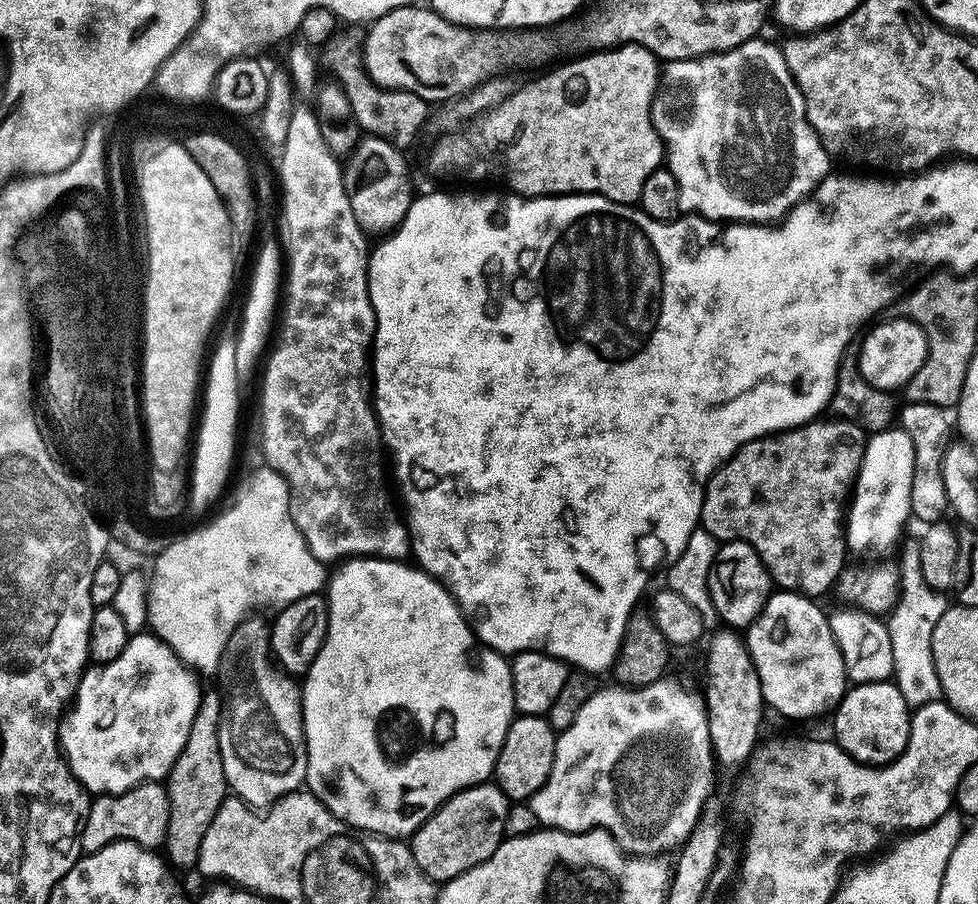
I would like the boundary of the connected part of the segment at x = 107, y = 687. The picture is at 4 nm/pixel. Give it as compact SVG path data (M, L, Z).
M132 634L129 635L128 644L122 650L122 654L118 654L118 658L114 658L114 662L103 665L99 668L96 666L85 667L84 672L80 675L80 681L76 683L76 693L71 701L70 707L66 714L61 715L58 721L58 741L59 749L68 763L69 770L74 774L74 778L80 784L85 792L93 797L98 796L117 796L131 788L137 788L140 784L149 782L160 782L167 777L171 768L175 764L175 760L179 758L183 747L186 746L190 733L191 723L194 722L194 716L198 712L198 706L202 693L202 685L200 686L197 673L187 668L182 661L174 654L174 650L170 650L170 646L166 646L155 634Z

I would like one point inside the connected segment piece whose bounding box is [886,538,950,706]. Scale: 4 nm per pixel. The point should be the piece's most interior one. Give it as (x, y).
(911, 620)

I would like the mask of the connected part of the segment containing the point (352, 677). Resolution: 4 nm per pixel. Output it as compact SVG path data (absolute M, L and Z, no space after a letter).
M361 556L359 558L349 558L339 565L336 573L329 575L326 580L326 599L328 602L328 629L326 638L314 658L314 662L308 668L302 677L302 703L304 705L304 737L308 747L308 779L306 781L307 791L319 798L324 805L330 809L335 816L342 822L346 822L352 828L363 828L366 832L375 832L377 836L391 836L393 838L408 838L412 833L420 829L439 808L450 799L454 794L466 790L475 784L483 784L493 779L498 762L498 754L502 750L502 742L506 738L506 730L512 725L514 717L517 715L516 703L514 702L514 686L512 685L512 666L511 663L501 653L495 652L487 644L480 643L476 639L475 632L472 631L472 625L469 624L460 606L451 592L435 580L433 576L428 575L423 568L413 566L411 563L398 560L378 560L375 556Z

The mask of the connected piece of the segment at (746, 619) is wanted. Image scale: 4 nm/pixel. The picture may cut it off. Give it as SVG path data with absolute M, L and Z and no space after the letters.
M729 540L719 545L709 574L709 596L719 619L729 629L744 630L753 624L773 591L772 575L766 570L762 558L758 558L754 546L745 540Z

